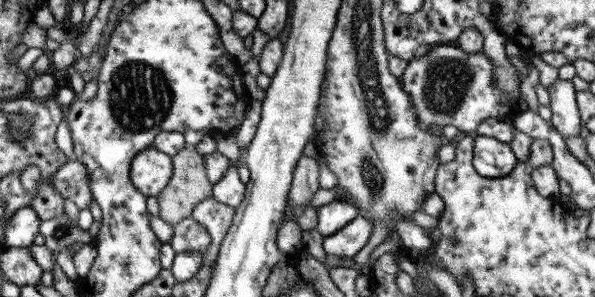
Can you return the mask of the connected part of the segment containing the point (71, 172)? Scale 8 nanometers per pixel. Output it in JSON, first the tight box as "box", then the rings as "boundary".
{"box":[53,160,95,210],"boundary":[[[79,160],[70,161],[68,165],[65,165],[55,175],[53,184],[63,193],[63,197],[73,201],[81,210],[89,210],[92,200],[95,200],[91,174],[87,166]]]}

